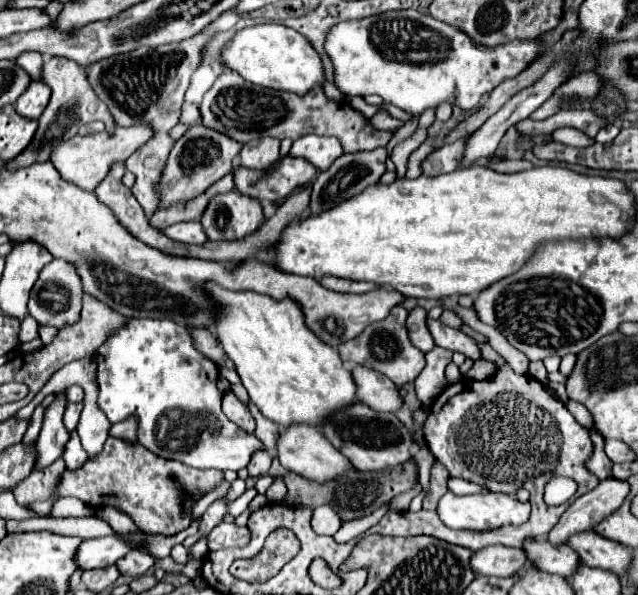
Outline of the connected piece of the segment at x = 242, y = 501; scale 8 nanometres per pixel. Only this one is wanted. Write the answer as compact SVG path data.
M255 488L245 490L243 496L239 496L235 502L229 504L229 512L231 512L231 516L239 516L239 514L249 506L249 502L251 502L255 496L257 496L257 490L255 490Z

